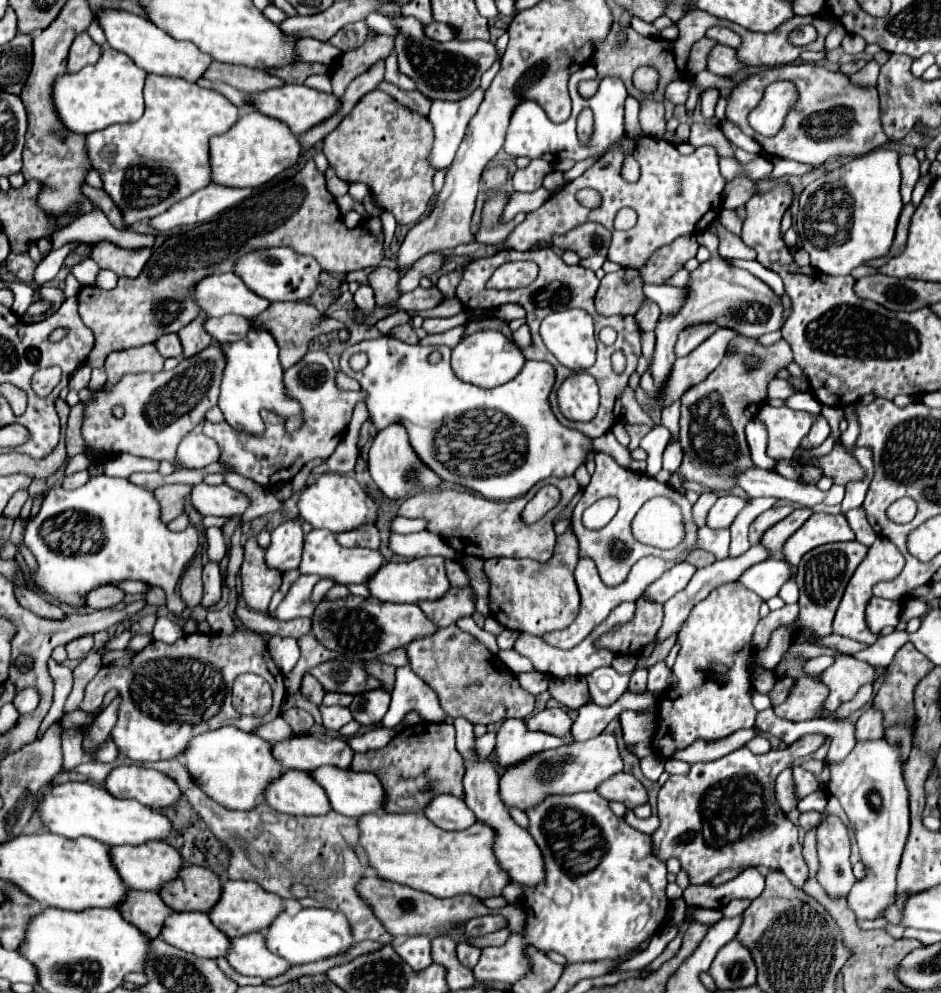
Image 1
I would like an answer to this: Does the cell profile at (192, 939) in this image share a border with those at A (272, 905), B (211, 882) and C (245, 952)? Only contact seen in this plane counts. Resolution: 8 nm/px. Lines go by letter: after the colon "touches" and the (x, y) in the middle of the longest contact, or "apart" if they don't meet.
A: touches (215, 926)
B: touches (189, 911)
C: touches (227, 946)

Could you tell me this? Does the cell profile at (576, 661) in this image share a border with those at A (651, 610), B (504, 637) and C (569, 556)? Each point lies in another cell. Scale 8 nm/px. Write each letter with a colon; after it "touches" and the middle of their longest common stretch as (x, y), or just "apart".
A: touches (603, 649)
B: touches (514, 640)
C: touches (531, 633)

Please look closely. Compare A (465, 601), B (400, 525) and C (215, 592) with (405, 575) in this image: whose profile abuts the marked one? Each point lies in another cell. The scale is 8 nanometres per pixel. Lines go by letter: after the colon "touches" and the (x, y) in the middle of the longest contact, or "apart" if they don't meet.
A: touches (434, 599)
B: apart
C: apart

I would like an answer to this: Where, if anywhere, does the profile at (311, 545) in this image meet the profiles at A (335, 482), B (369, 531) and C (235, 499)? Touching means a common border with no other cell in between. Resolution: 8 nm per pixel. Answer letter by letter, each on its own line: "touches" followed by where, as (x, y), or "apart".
A: touches (325, 529)
B: touches (353, 546)
C: apart

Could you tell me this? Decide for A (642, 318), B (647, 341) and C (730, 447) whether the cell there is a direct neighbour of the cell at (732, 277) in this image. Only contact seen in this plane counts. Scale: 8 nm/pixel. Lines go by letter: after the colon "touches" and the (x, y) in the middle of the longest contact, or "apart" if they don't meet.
A: touches (657, 322)
B: touches (654, 344)
C: touches (746, 336)

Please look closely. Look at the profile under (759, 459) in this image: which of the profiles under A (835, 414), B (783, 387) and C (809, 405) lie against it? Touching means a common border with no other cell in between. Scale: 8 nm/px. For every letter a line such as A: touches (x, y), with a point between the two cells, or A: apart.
A: apart
B: apart
C: apart

